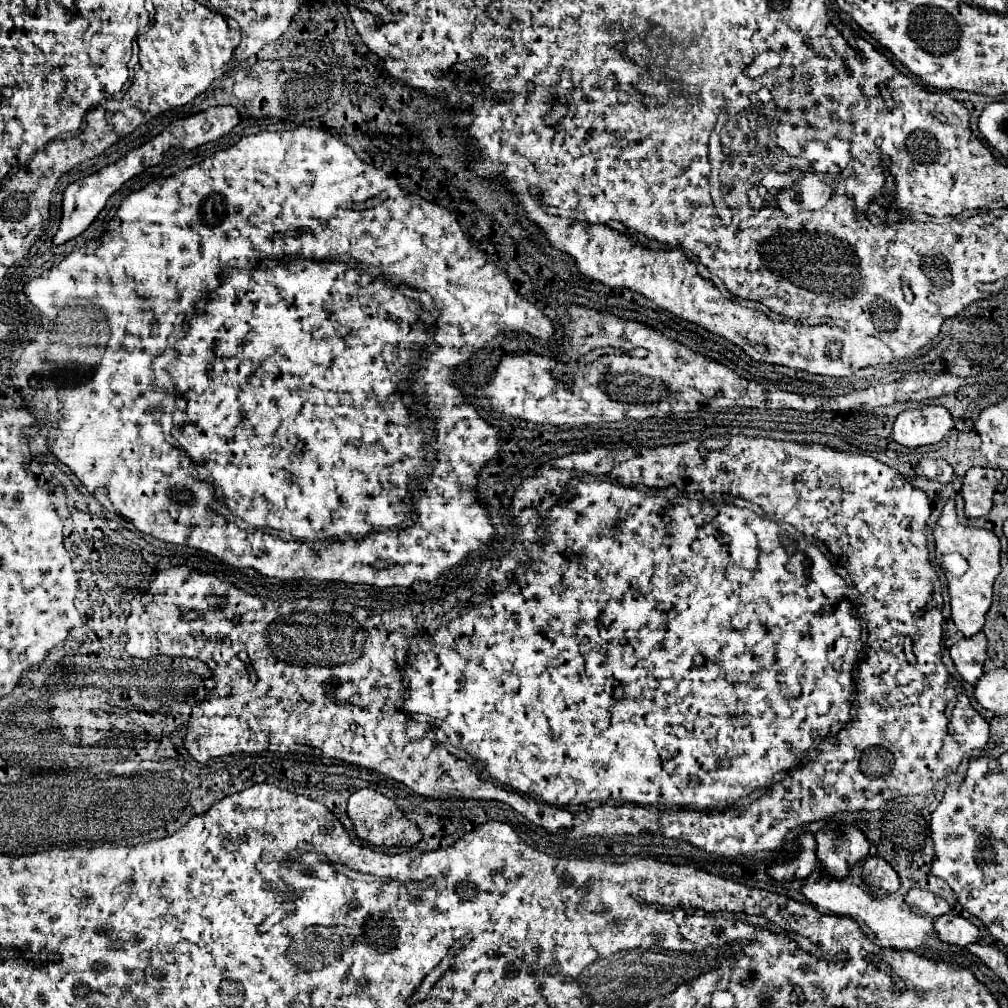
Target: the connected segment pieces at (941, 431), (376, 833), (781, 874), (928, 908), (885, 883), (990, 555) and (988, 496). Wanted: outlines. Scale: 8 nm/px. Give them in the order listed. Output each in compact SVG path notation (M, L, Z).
M920 405L896 417L892 439L904 447L932 445L954 427L952 415L942 405Z
M360 789L360 791L350 795L350 799L348 799L348 817L352 819L358 837L364 839L370 845L412 847L422 839L420 829L410 819L406 819L406 815L394 805L394 801L388 799L386 795L374 791L374 789Z
M802 837L800 839L800 853L784 863L770 863L768 875L776 881L794 881L794 879L806 879L812 869L816 867L816 841L814 837Z
M910 889L906 893L906 903L932 917L938 917L938 915L944 915L950 911L950 905L942 897L936 897L934 893L922 891L922 889Z
M868 857L864 861L864 879L872 889L882 889L886 893L894 893L900 889L898 873L882 857Z
M950 499L944 505L942 517L934 527L936 558L945 570L947 578L960 578L948 581L948 591L952 599L952 619L956 627L964 633L964 637L972 637L982 631L984 617L992 603L992 585L1000 573L1000 541L988 529L964 527L962 523L958 523L954 509L954 499Z
M972 467L962 485L962 497L966 501L966 517L984 517L992 509L992 497L1002 481L1002 471L988 467Z

